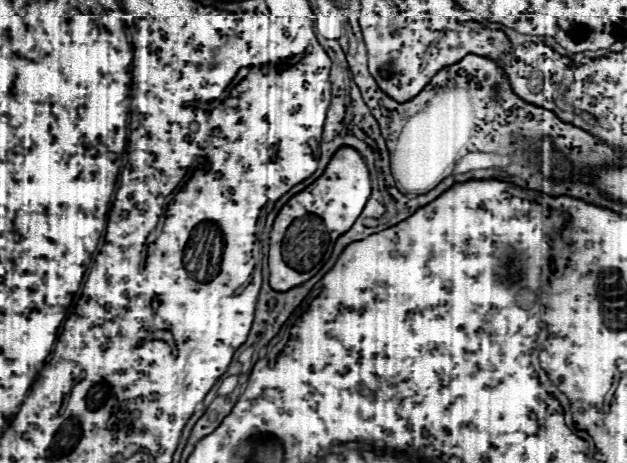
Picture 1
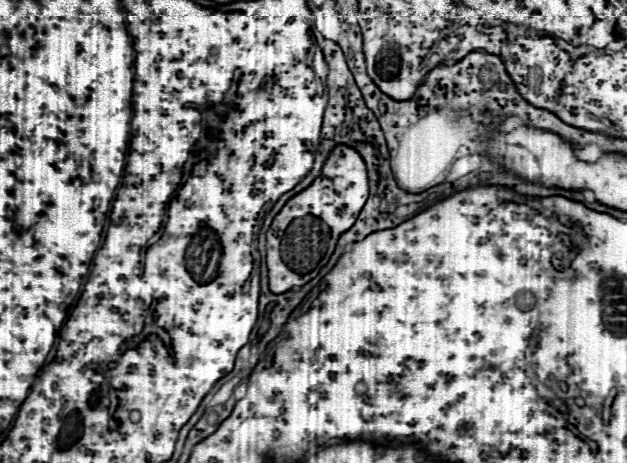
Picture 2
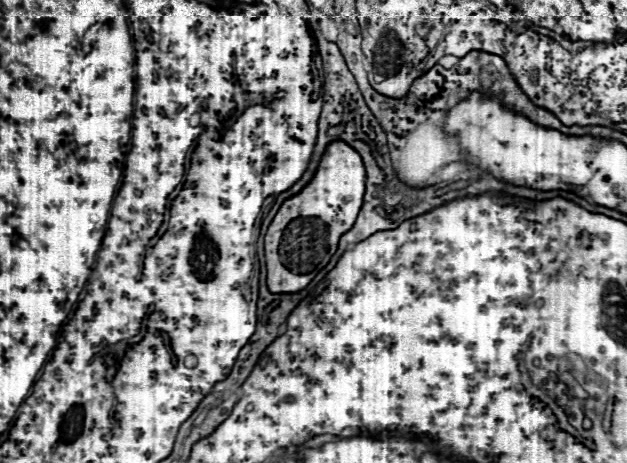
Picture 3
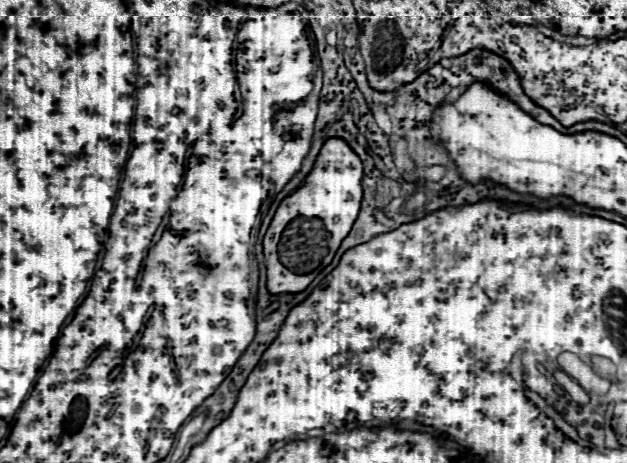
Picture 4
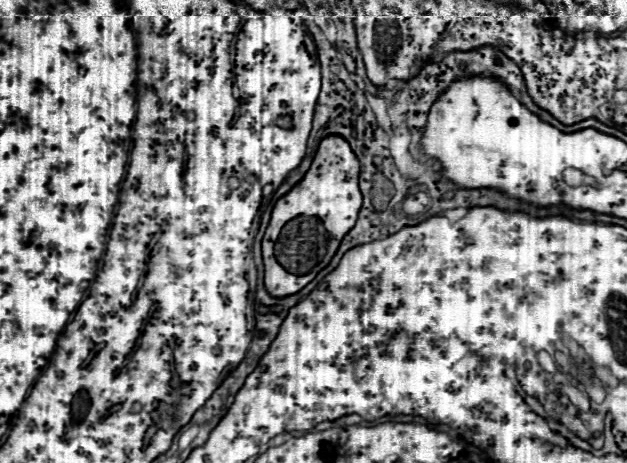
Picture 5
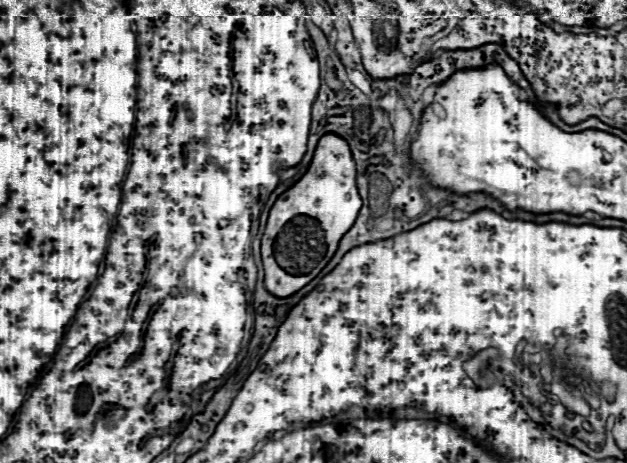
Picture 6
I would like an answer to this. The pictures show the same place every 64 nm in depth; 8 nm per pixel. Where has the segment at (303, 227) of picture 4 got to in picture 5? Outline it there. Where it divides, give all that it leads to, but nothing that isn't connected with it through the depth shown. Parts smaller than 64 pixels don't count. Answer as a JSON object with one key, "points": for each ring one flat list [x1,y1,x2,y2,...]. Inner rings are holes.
{"points":[[328,136,320,142,306,176,276,202,270,226,262,240,266,270,264,284,272,296,290,296,300,292,322,268,330,264,340,240,352,230,358,210,362,208,358,174,360,164,350,150,350,144,340,136],[322,210,328,214,318,214]]}

